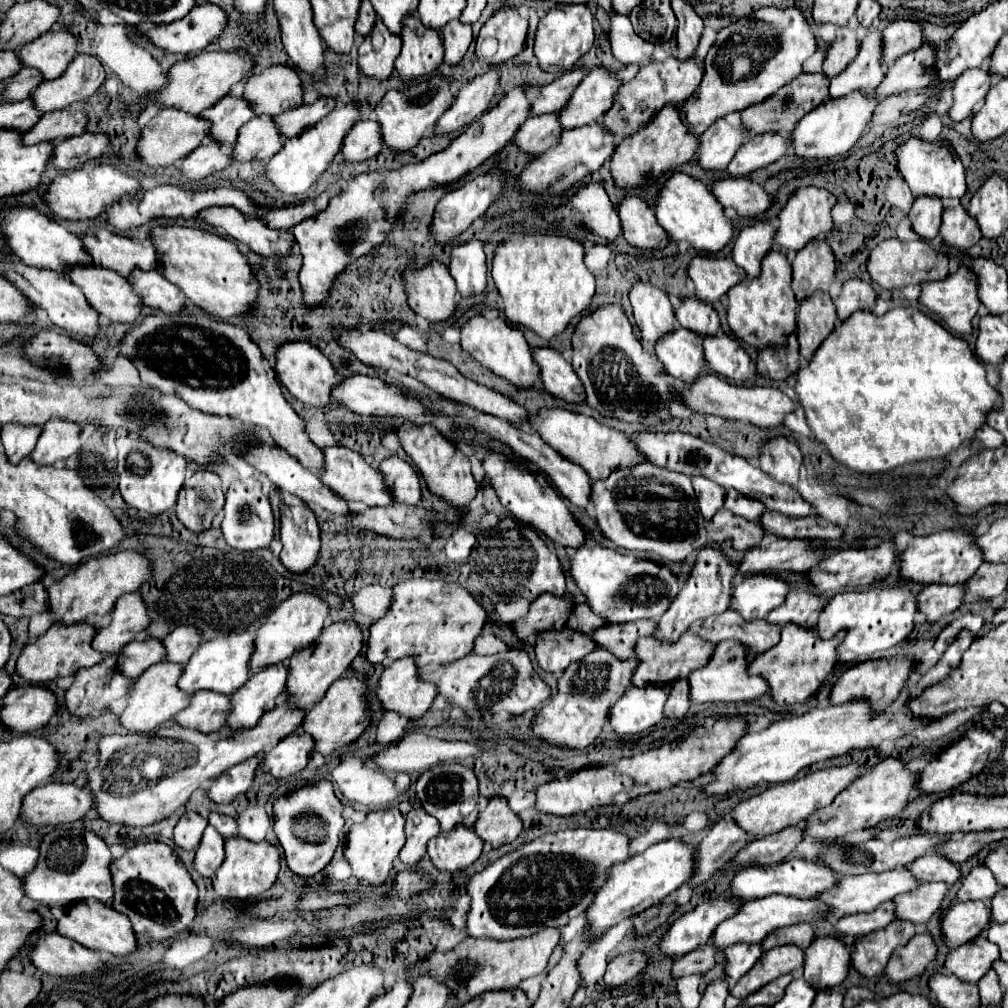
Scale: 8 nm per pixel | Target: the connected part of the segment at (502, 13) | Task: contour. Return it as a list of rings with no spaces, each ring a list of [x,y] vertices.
[[[500,8],[482,26],[482,30],[478,34],[478,50],[476,50],[476,54],[480,56],[480,40],[484,40],[488,36],[498,38],[496,54],[490,56],[490,58],[484,58],[486,64],[496,66],[500,62],[506,62],[506,60],[514,58],[522,50],[526,34],[528,34],[528,20],[518,16],[518,12],[514,8]]]

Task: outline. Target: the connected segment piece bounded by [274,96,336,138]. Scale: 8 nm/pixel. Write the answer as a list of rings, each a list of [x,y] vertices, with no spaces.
[[[322,96],[314,104],[304,104],[304,106],[298,106],[294,110],[288,110],[282,116],[276,116],[274,120],[280,128],[280,134],[290,138],[290,136],[300,134],[304,128],[320,122],[334,108],[336,108],[336,98]]]

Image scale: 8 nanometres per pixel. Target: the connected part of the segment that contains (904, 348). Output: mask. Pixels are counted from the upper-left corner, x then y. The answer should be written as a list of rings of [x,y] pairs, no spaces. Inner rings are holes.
[[[894,308],[894,310],[888,310],[884,316],[876,316],[872,312],[856,312],[856,316],[850,316],[848,320],[844,320],[844,324],[836,324],[832,334],[820,344],[820,348],[808,360],[808,366],[802,366],[796,372],[794,392],[798,394],[798,402],[804,410],[806,424],[812,432],[812,438],[816,442],[824,444],[836,462],[848,466],[854,472],[886,472],[886,470],[892,470],[892,468],[912,462],[912,460],[944,458],[954,448],[958,448],[960,442],[970,440],[976,434],[976,430],[986,422],[986,414],[992,408],[996,408],[996,404],[1000,404],[998,392],[986,382],[984,366],[974,356],[970,346],[964,340],[952,336],[938,322],[934,322],[932,318],[928,318],[924,312],[920,312],[916,308]]]

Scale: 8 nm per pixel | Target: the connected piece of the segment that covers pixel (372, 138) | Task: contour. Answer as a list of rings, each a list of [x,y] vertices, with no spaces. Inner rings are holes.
[[[360,120],[346,134],[342,144],[342,154],[346,160],[366,160],[374,158],[384,148],[380,140],[380,124],[376,120]]]

